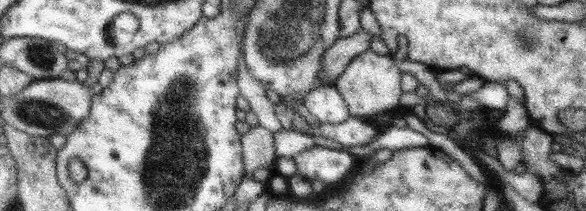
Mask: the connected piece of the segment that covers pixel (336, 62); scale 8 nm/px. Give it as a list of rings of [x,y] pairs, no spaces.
[[[365,31],[338,38],[322,57],[320,80],[324,80],[324,84],[335,84],[352,59],[370,50],[371,38]]]

